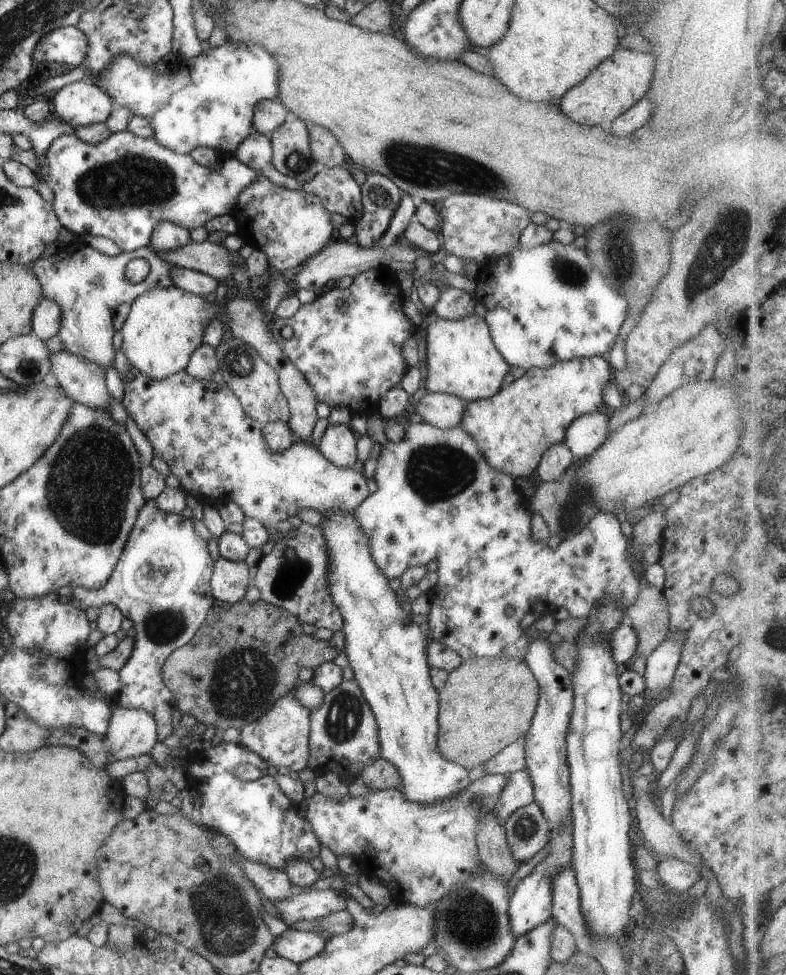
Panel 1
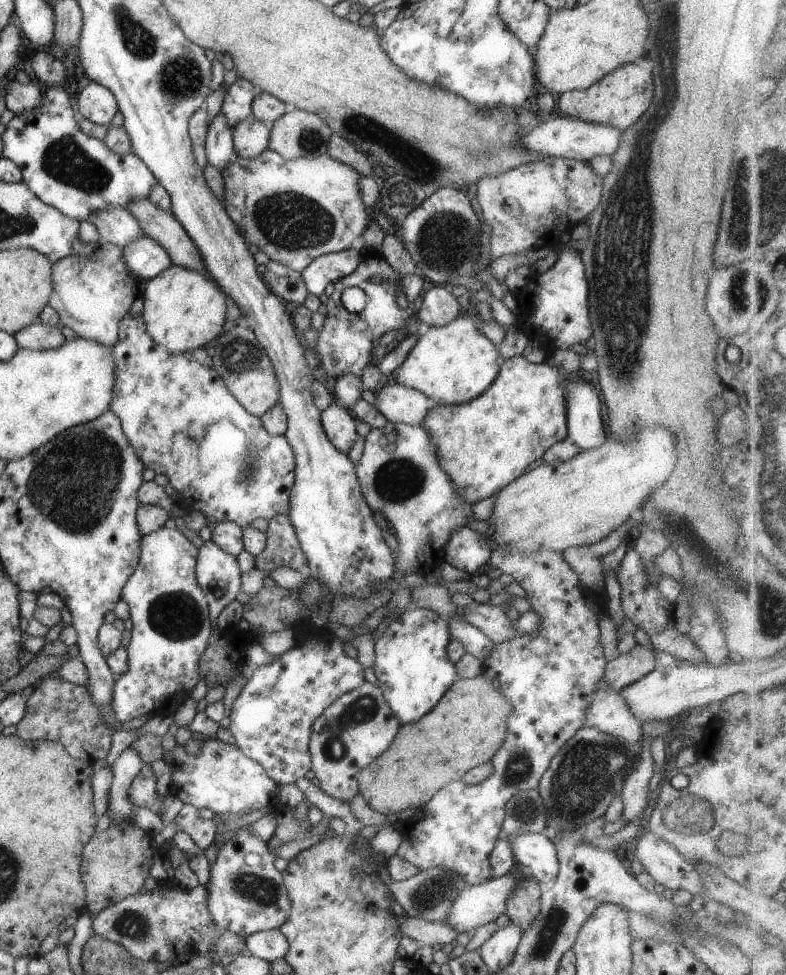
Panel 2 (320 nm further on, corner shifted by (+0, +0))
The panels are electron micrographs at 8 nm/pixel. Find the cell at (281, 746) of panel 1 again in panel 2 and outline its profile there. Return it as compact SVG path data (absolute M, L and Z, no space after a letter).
M322 622L300 628L300 633L303 636L297 636L296 644L285 653L275 657L269 664L258 666L248 673L245 684L231 704L228 716L228 729L234 737L234 744L247 758L260 764L276 785L294 783L310 769L308 744L312 722L336 698L357 688L364 681L361 664L345 655L344 642L335 637Z

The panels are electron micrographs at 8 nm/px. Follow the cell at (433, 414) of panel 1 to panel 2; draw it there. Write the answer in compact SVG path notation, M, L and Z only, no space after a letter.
M386 384L374 393L373 406L390 423L420 424L426 412L435 405L418 390L395 384Z

